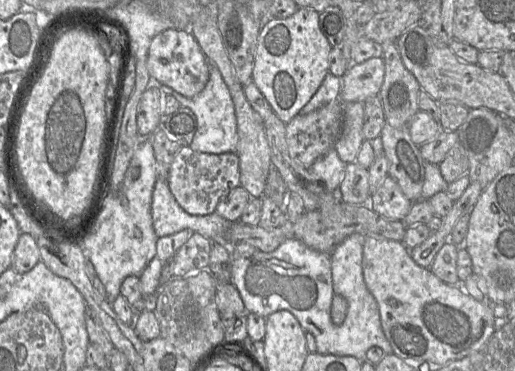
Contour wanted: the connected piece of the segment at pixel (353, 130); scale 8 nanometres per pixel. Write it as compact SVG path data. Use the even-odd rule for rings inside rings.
M345 103L343 124L339 138L334 147L339 158L345 163L355 162L363 143L364 103Z

